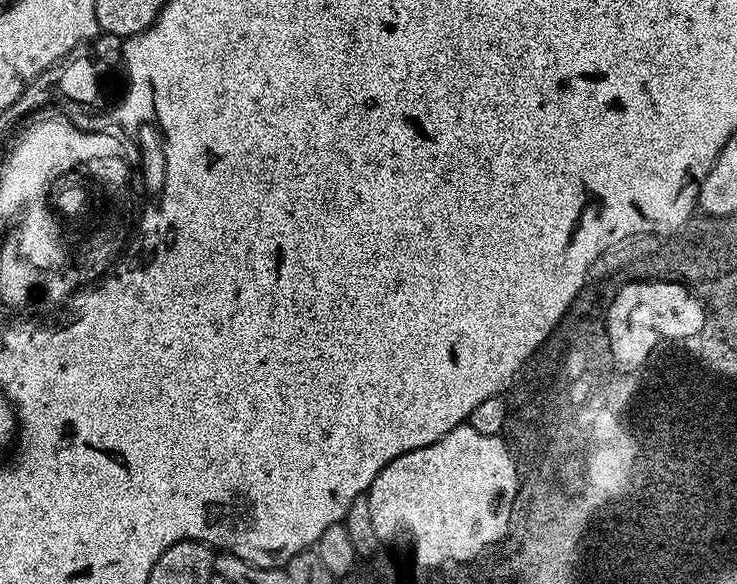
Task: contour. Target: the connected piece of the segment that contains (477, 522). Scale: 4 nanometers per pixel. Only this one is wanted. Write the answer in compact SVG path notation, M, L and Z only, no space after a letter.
M461 426L452 432L445 434L441 440L436 440L433 444L427 444L425 448L419 448L413 452L402 454L394 458L387 464L383 470L374 478L371 488L366 495L370 502L370 515L374 522L374 534L379 537L385 537L388 541L411 541L419 548L423 557L433 557L435 561L445 560L445 558L454 558L461 560L472 556L473 553L484 548L489 541L496 540L500 536L500 447L496 440L485 439L485 434L474 430L471 426Z

